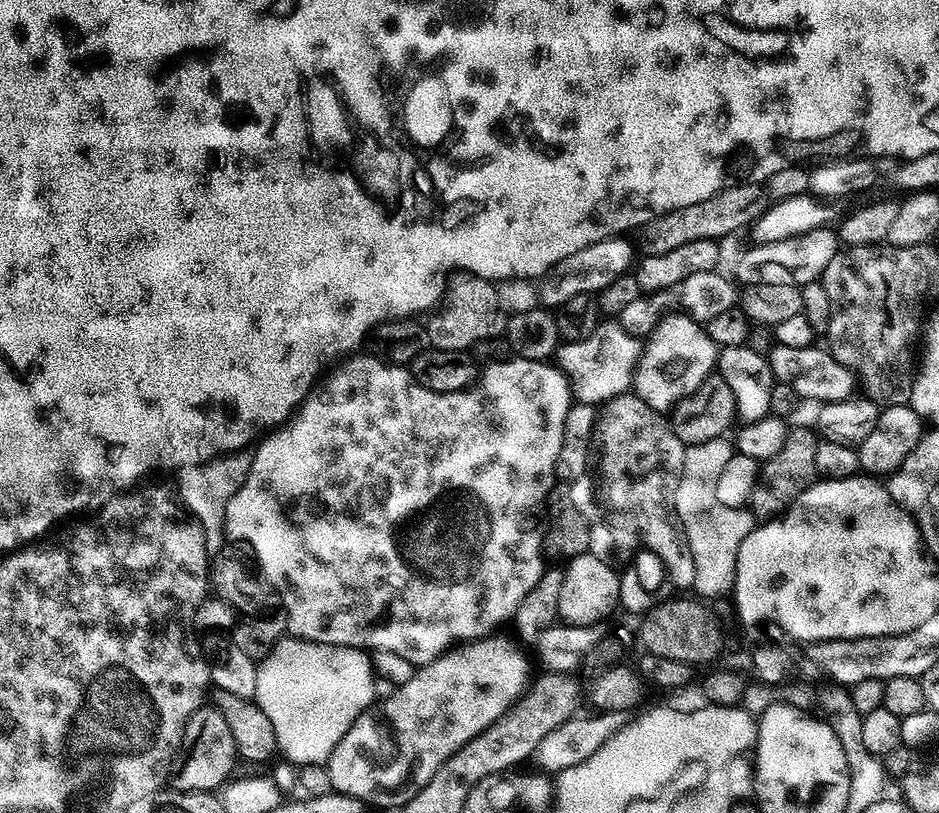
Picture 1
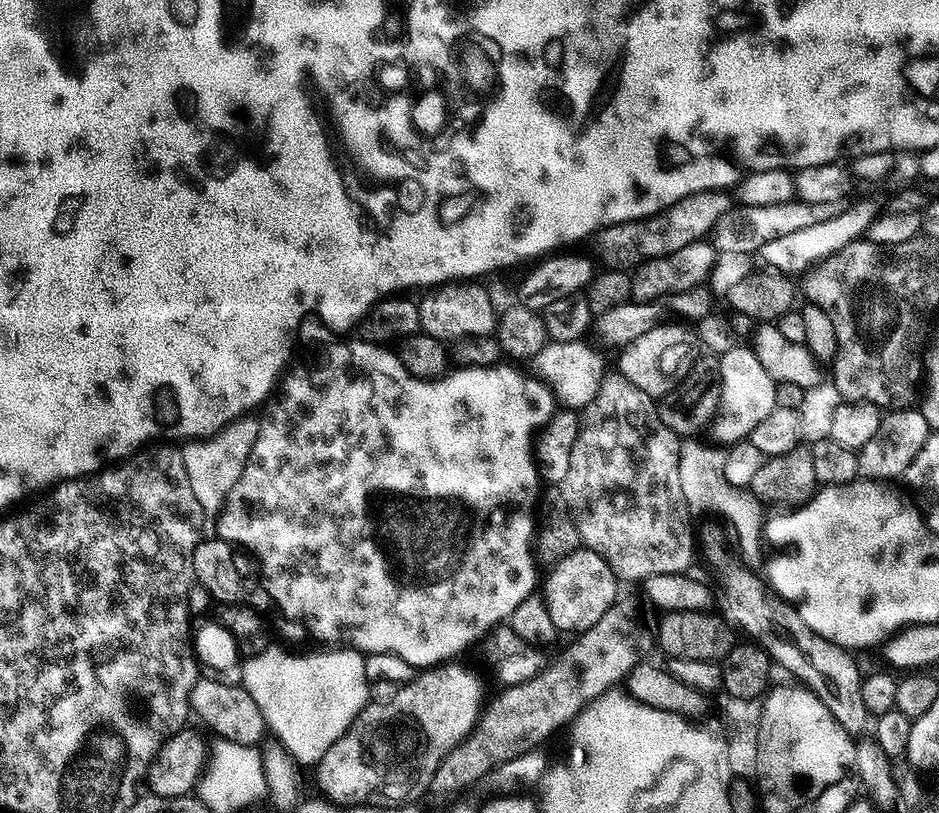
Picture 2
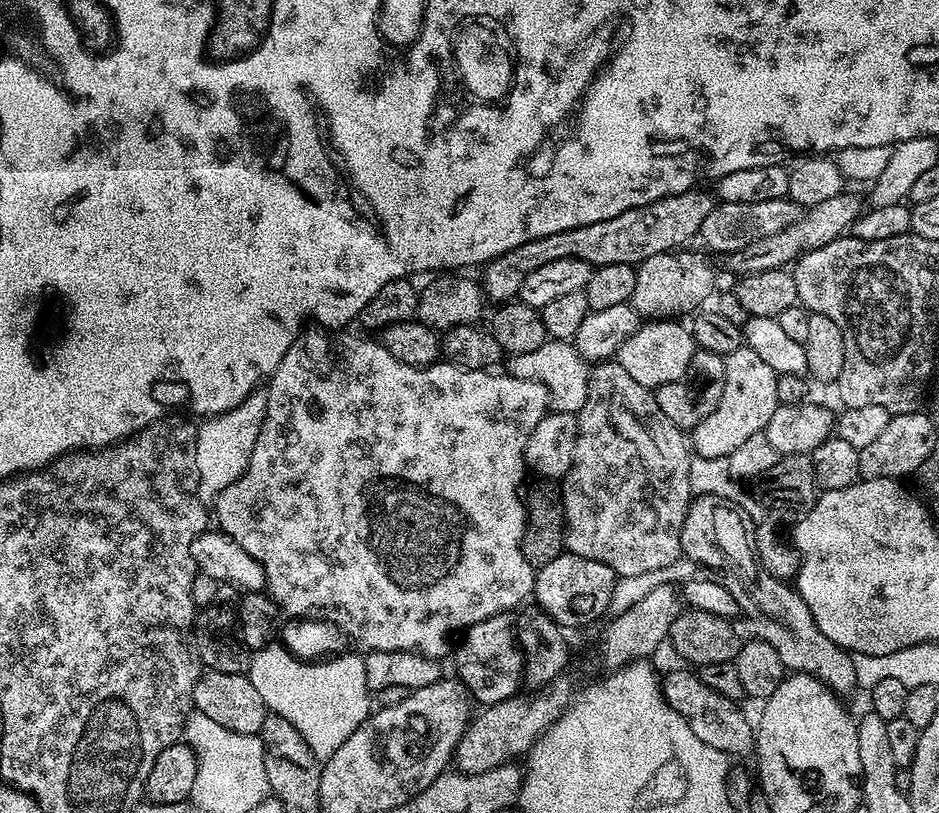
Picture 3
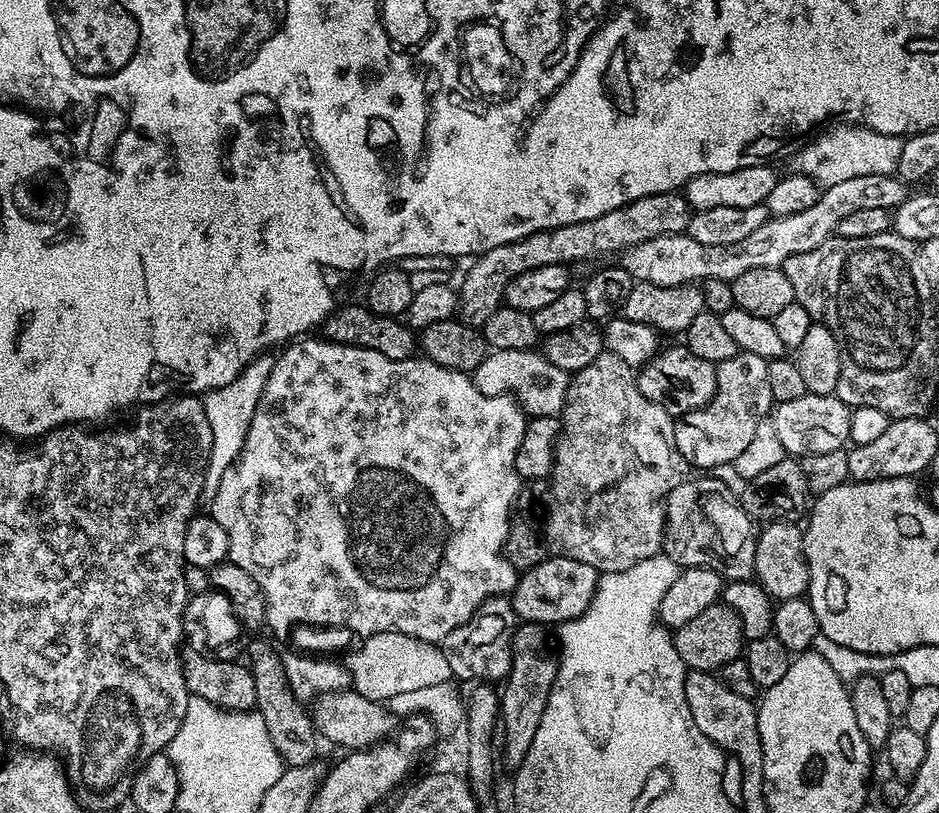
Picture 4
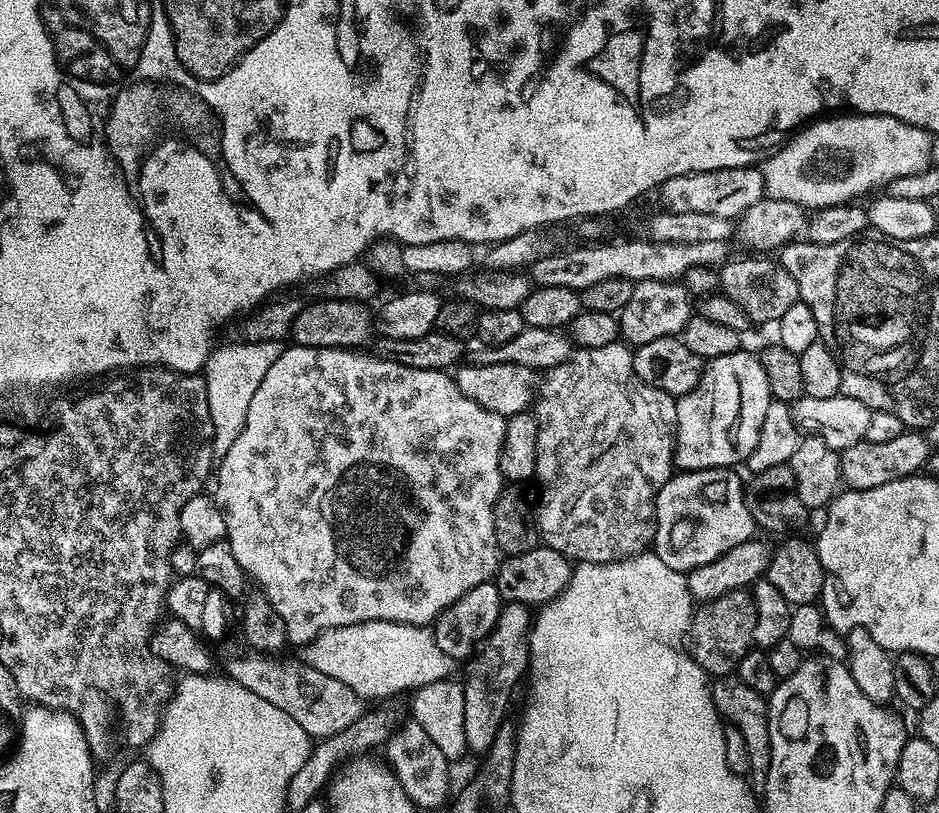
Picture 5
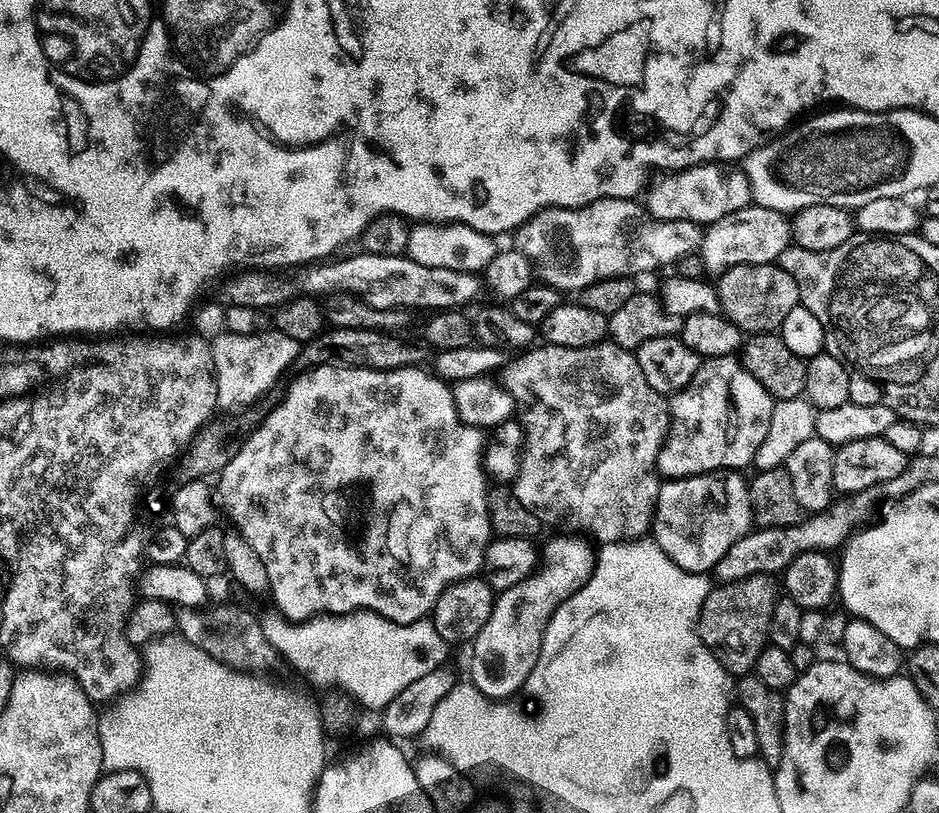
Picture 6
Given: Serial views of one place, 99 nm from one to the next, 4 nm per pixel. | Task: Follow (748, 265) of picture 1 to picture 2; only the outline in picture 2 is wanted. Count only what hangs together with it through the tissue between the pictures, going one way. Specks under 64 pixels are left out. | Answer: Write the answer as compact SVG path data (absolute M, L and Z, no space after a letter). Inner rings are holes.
M860 200L857 204L852 203L845 207L838 218L826 218L826 222L817 222L815 226L806 226L803 230L794 230L794 234L782 234L782 238L774 238L766 242L758 253L765 269L779 272L789 278L800 278L809 270L821 264L826 258L830 258L842 246L861 239L867 233L869 225L881 211L880 204L876 200ZM797 276L797 277L796 277Z

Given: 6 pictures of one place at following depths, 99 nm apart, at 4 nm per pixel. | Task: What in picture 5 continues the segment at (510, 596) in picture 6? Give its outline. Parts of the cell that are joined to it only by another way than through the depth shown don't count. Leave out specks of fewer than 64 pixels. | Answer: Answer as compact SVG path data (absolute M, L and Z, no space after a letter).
M509 603L503 605L497 624L486 639L485 647L469 661L468 674L466 678L464 677L463 683L467 749L470 748L480 754L487 753L505 725L504 714L510 704L514 688L524 674L527 675L531 665L531 625L532 612L527 605Z

